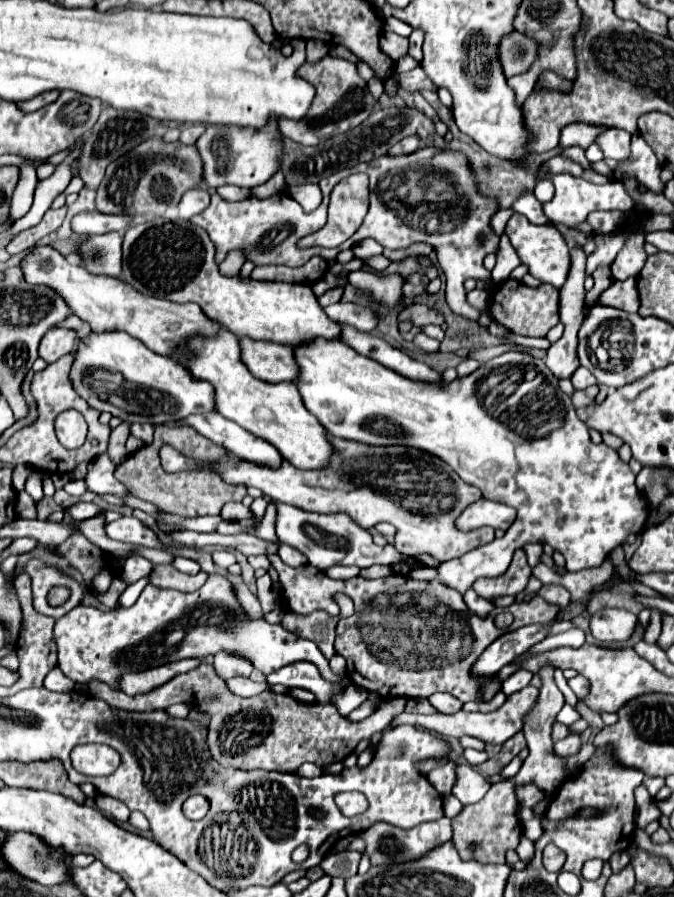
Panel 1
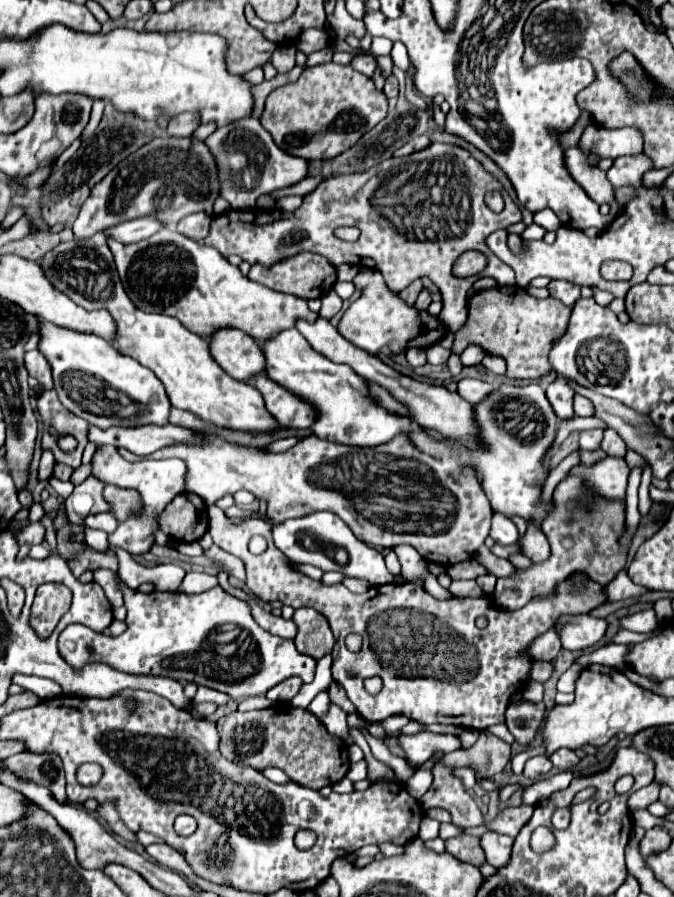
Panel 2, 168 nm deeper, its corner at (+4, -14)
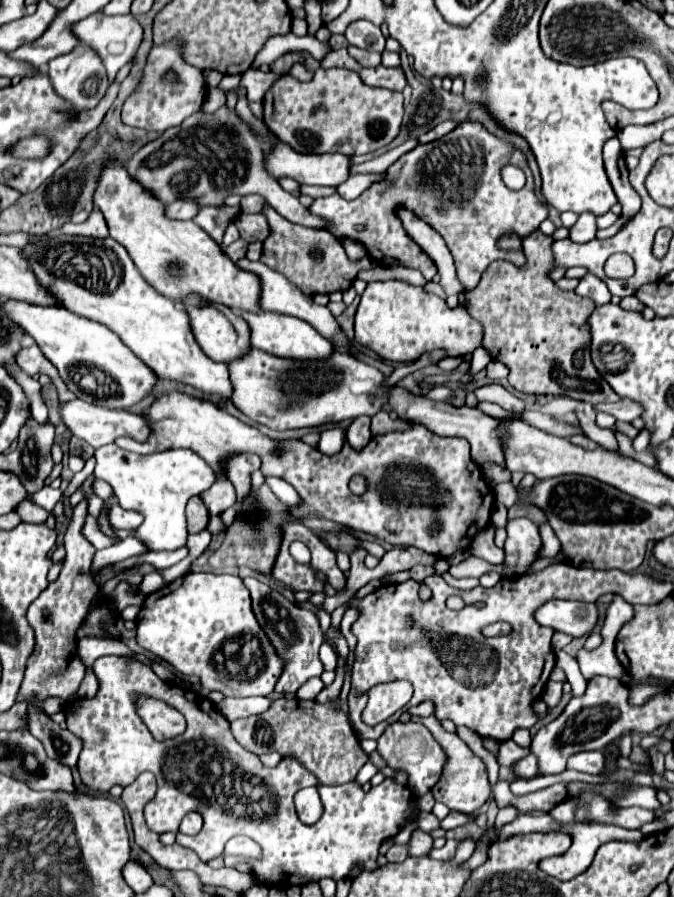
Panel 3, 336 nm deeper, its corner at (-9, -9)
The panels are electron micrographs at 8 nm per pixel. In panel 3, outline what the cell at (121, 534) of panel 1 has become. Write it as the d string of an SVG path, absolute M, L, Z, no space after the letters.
M108 444L94 450L96 468L94 476L106 480L120 506L140 510L144 514L142 526L136 530L136 538L146 544L148 550L178 550L186 546L186 502L208 490L216 480L216 472L192 450L166 450L156 454L132 454L120 450L116 444Z

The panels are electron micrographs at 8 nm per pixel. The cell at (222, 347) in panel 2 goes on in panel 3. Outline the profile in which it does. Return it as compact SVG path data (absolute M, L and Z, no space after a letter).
M188 294L188 298L184 298L182 306L190 318L192 334L208 358L212 358L216 362L230 362L232 358L244 354L244 350L248 350L248 346L250 346L248 324L242 318L234 316L230 308L206 302L198 294Z

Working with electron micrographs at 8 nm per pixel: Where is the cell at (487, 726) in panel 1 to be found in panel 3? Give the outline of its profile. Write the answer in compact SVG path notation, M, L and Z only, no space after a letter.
M392 722L378 738L376 752L386 760L386 766L392 770L402 770L408 774L408 786L416 798L424 796L432 790L432 786L440 780L445 765L445 753L441 746L428 732L428 728L420 722Z

